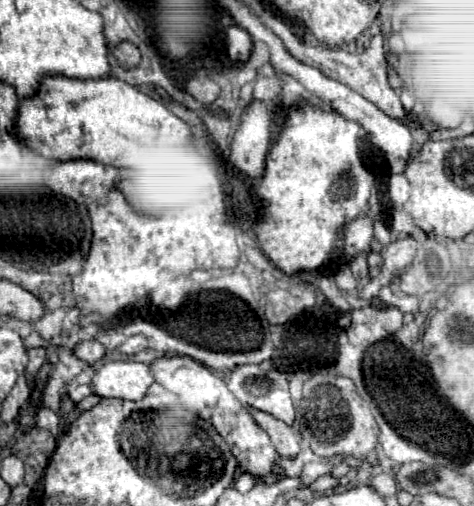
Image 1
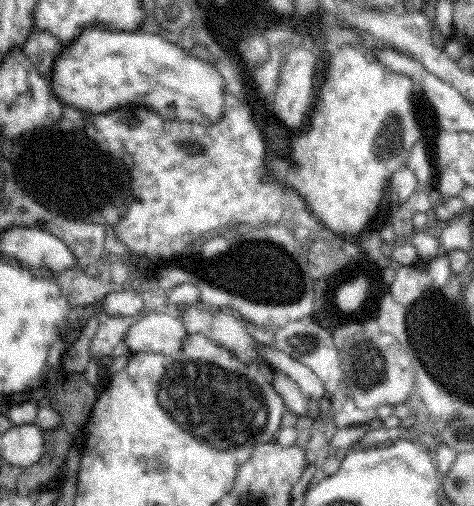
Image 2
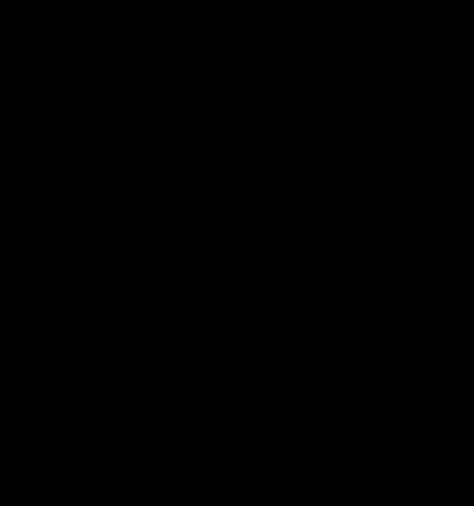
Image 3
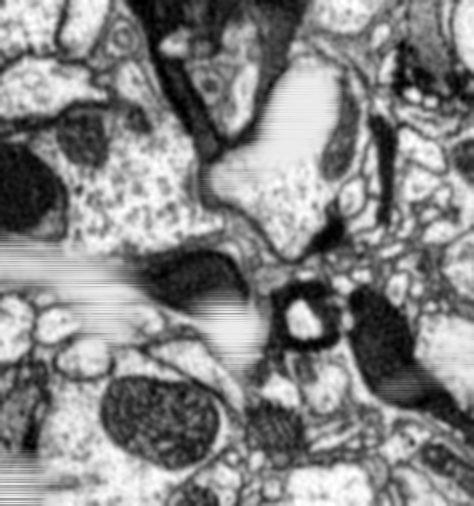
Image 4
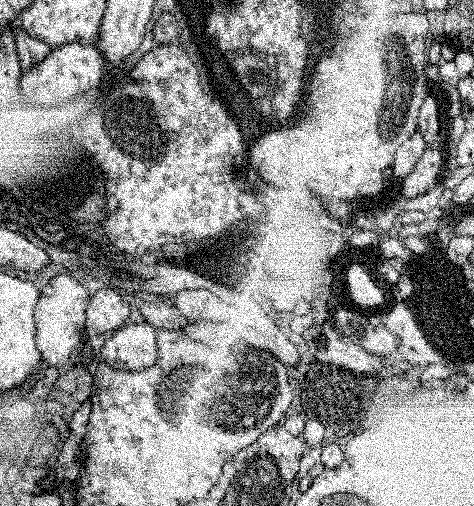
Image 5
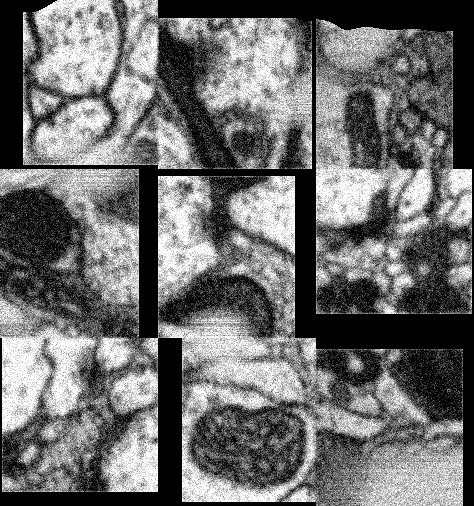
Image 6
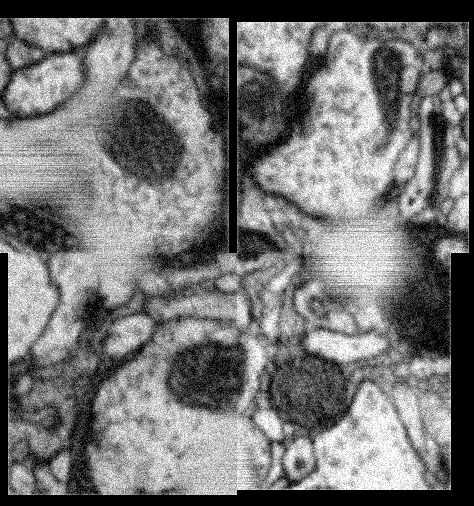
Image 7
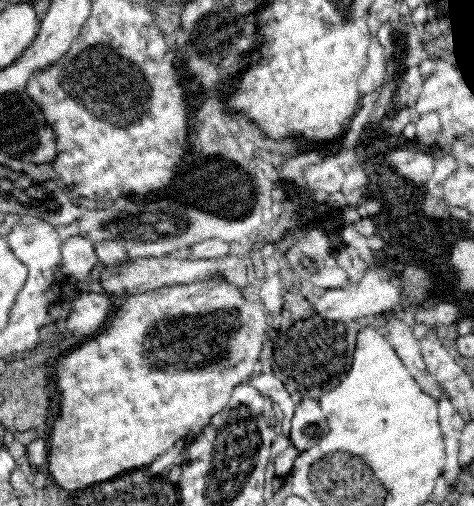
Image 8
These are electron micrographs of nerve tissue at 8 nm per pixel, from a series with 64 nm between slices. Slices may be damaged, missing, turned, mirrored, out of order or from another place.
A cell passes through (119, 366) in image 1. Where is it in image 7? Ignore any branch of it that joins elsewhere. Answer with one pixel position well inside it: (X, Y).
(128, 333)

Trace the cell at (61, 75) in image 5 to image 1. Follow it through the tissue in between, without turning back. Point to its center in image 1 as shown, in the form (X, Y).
(102, 119)

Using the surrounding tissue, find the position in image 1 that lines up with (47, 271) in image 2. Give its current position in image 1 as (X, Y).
(4, 318)

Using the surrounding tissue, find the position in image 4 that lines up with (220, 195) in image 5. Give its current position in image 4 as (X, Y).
(172, 209)

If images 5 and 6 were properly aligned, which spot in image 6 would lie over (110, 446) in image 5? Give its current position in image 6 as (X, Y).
(126, 485)

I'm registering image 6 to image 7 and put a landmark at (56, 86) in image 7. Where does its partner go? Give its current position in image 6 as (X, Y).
(78, 130)

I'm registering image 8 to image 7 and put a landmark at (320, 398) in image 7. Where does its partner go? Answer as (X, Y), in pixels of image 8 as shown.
(324, 359)

